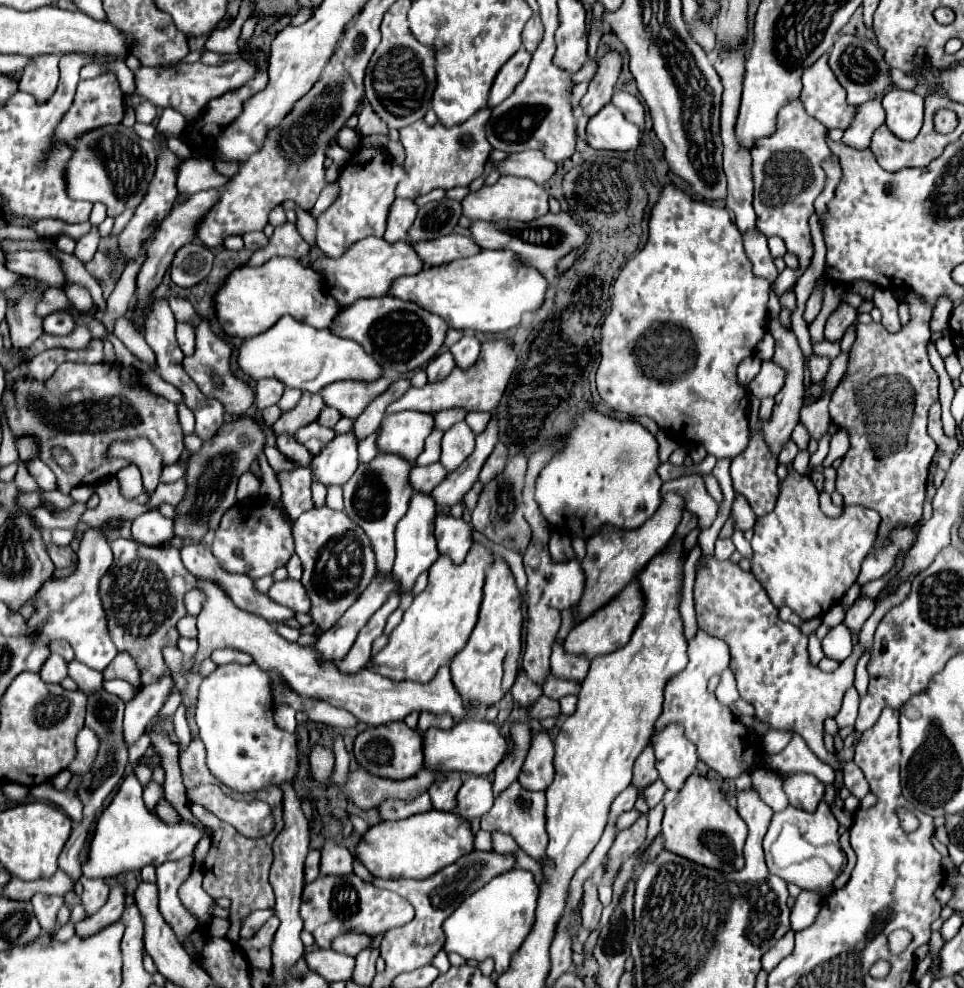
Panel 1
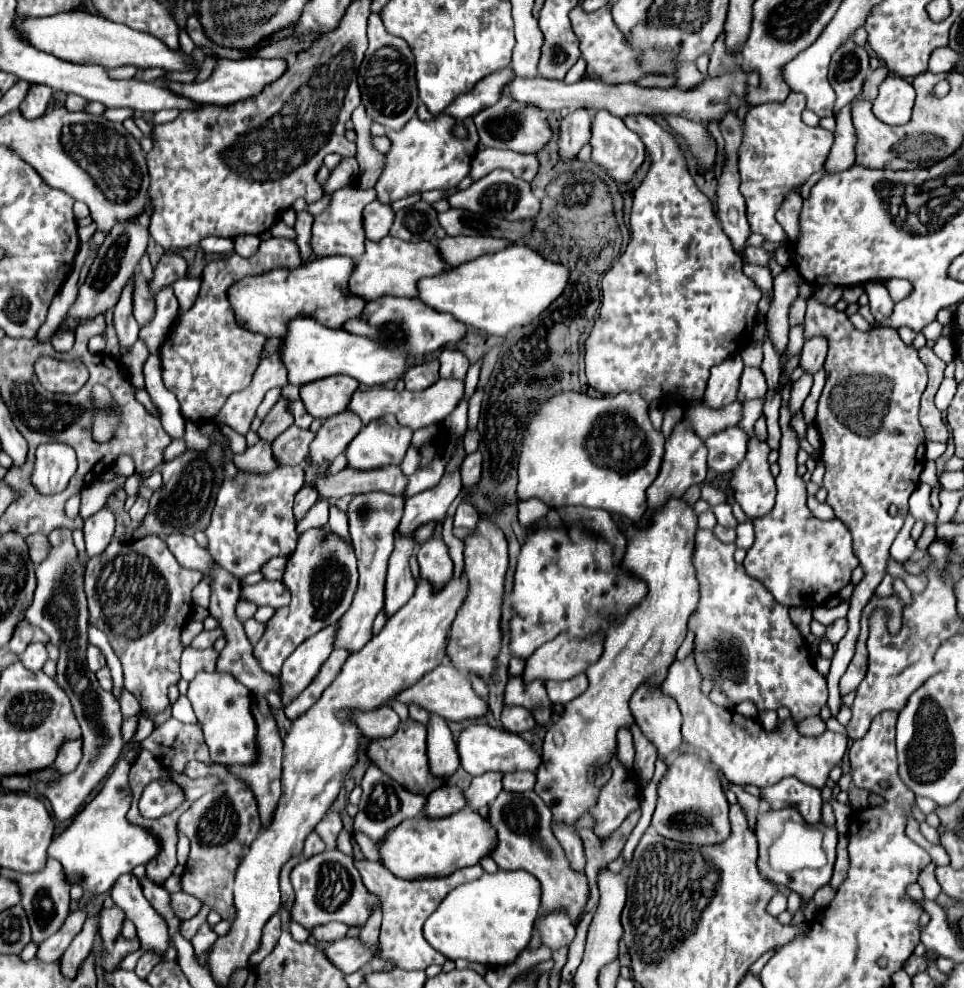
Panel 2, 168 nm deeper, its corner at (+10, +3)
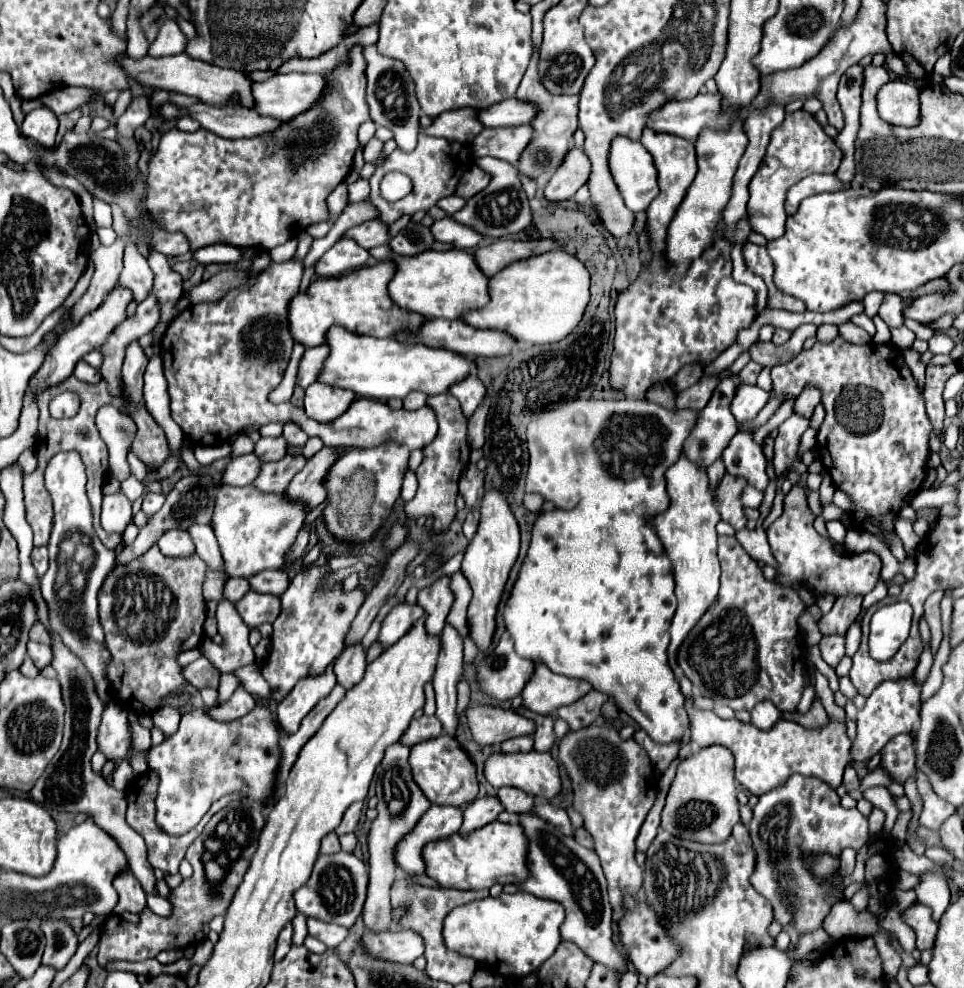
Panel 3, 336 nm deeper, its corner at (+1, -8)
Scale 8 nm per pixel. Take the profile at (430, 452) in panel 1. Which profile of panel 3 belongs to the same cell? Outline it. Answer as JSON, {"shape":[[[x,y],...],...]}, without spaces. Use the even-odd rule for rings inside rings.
{"shape":[[[408,470],[406,476],[404,476],[404,482],[402,482],[402,500],[404,500],[404,502],[408,502],[408,500],[416,494],[416,486],[418,486],[416,474]]]}

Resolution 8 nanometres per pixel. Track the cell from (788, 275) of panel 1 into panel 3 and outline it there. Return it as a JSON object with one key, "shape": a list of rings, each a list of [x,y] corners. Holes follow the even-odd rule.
{"shape":[[[806,110],[786,114],[786,120],[778,130],[774,130],[770,138],[770,146],[762,160],[762,166],[754,174],[750,182],[750,200],[748,200],[748,216],[752,230],[764,234],[766,240],[780,238],[784,234],[786,212],[784,212],[784,198],[790,186],[800,182],[802,178],[814,172],[836,172],[842,160],[842,152],[836,142],[822,130],[822,126],[814,120],[814,116]]]}

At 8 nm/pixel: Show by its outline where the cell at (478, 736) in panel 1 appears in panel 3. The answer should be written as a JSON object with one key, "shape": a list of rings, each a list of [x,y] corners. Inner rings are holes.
{"shape":[[[526,752],[526,754],[492,754],[484,766],[486,780],[498,790],[502,786],[514,786],[534,796],[536,800],[552,800],[562,792],[562,778],[558,762],[548,752]]]}

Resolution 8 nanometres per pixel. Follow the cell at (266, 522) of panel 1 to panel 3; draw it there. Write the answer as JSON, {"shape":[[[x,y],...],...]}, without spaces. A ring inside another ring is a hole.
{"shape":[[[218,486],[212,526],[222,552],[224,572],[228,576],[250,578],[262,570],[280,568],[304,518],[306,510],[280,494],[262,494],[254,486]]]}

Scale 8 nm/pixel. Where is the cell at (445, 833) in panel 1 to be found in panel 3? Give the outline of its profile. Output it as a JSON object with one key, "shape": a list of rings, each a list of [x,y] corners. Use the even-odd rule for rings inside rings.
{"shape":[[[492,822],[482,830],[470,834],[470,838],[458,838],[456,834],[426,846],[424,858],[428,866],[428,876],[434,878],[442,888],[458,890],[482,890],[494,884],[522,884],[528,878],[526,858],[528,858],[528,838],[518,824]]]}

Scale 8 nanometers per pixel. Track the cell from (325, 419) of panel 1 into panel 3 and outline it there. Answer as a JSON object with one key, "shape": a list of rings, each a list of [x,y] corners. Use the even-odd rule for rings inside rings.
{"shape":[[[294,422],[284,424],[284,438],[286,438],[288,446],[304,446],[308,440],[308,436],[302,432],[302,428],[296,426]]]}

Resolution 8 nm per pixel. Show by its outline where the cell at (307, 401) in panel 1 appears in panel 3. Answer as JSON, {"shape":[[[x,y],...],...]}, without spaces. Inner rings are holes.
{"shape":[[[260,438],[254,446],[254,454],[260,462],[276,462],[286,456],[286,440],[280,438]]]}

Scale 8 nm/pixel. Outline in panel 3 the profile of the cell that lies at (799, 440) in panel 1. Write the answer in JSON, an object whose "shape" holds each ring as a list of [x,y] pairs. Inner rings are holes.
{"shape":[[[792,486],[792,490],[784,498],[784,514],[766,530],[772,554],[780,562],[776,582],[786,586],[798,582],[816,596],[826,592],[832,592],[836,596],[868,594],[880,578],[880,570],[882,570],[880,556],[874,552],[838,556],[834,552],[834,542],[830,538],[820,536],[812,524],[814,524],[814,514],[810,512],[806,502],[806,490],[800,486]]]}

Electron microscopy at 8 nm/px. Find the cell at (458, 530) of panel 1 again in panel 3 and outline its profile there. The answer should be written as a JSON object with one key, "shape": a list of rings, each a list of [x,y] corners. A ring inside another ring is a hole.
{"shape":[[[444,576],[438,582],[434,582],[432,586],[426,586],[418,592],[416,604],[426,612],[424,628],[430,636],[440,636],[440,632],[446,624],[446,616],[452,608],[454,596],[450,592],[448,582],[450,582],[450,578]]]}

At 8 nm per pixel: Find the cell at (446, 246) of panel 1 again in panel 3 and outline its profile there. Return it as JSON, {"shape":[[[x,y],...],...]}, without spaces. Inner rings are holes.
{"shape":[[[496,240],[490,246],[478,248],[476,260],[482,272],[492,276],[516,260],[550,252],[554,248],[556,248],[556,240]]]}

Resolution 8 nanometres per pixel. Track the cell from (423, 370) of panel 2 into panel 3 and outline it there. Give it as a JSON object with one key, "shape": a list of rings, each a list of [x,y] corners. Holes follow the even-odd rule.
{"shape":[[[410,392],[406,398],[404,398],[404,408],[406,410],[418,410],[422,406],[426,406],[426,394],[422,392]]]}

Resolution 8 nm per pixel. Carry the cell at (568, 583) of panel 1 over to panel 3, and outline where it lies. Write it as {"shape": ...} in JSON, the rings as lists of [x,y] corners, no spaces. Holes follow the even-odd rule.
{"shape":[[[636,478],[634,482],[628,482],[628,484],[622,484],[620,480],[616,480],[604,492],[594,492],[594,494],[582,496],[578,506],[572,508],[572,510],[554,508],[550,512],[540,512],[536,522],[534,522],[534,528],[532,528],[532,540],[530,540],[528,554],[526,554],[526,558],[522,562],[520,574],[518,574],[512,590],[510,590],[510,596],[506,600],[502,616],[504,616],[506,630],[508,630],[510,638],[514,640],[516,652],[522,658],[528,658],[528,660],[532,660],[536,664],[546,664],[556,674],[590,682],[594,686],[594,690],[608,694],[622,712],[626,712],[630,718],[634,718],[638,722],[638,726],[642,730],[646,730],[648,736],[654,742],[668,744],[672,740],[682,740],[682,736],[688,730],[690,720],[688,720],[688,712],[686,712],[686,706],[684,706],[684,694],[680,692],[680,682],[676,680],[676,676],[674,676],[674,672],[672,672],[672,668],[668,664],[668,654],[666,654],[668,652],[668,642],[670,642],[668,628],[670,628],[672,616],[676,612],[674,574],[672,574],[672,564],[668,560],[668,554],[664,552],[662,542],[658,542],[660,538],[658,538],[658,534],[654,530],[654,522],[646,520],[646,508],[648,506],[650,506],[648,480],[646,478]],[[634,503],[643,504],[644,516],[642,516],[641,509],[633,509]]]}

